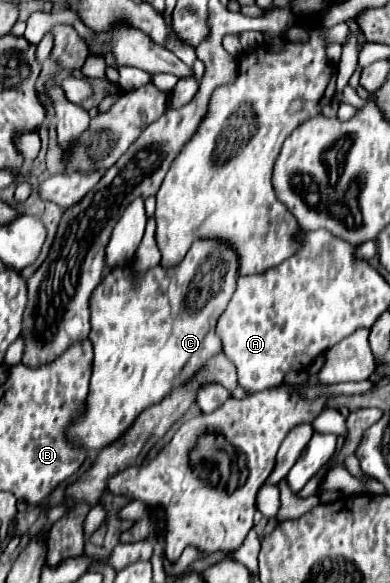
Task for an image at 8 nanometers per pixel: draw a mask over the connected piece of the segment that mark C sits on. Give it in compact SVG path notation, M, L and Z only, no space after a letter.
M200 239L194 241L184 261L176 267L164 269L158 265L144 273L140 281L132 281L130 267L116 267L102 279L90 297L90 341L94 351L90 393L84 411L78 413L66 429L68 443L84 447L90 455L102 451L106 445L114 443L144 409L160 403L172 389L190 383L200 367L222 353L222 343L214 327L234 293L236 271L238 257L230 247L220 241Z

